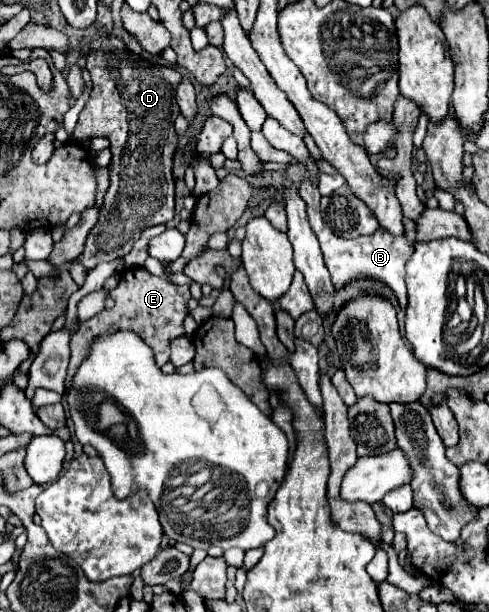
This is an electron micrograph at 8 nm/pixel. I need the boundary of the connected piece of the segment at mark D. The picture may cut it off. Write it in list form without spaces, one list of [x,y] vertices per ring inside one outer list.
[[[96,35],[88,55],[92,93],[73,131],[75,139],[110,139],[110,187],[96,227],[90,231],[78,261],[90,271],[98,263],[124,257],[146,227],[166,223],[174,217],[174,175],[172,163],[178,137],[174,119],[178,117],[176,87],[182,75],[176,69],[154,65],[132,55],[120,39]]]

